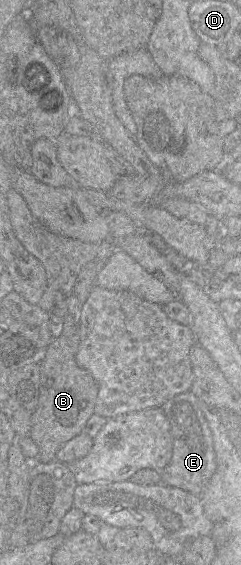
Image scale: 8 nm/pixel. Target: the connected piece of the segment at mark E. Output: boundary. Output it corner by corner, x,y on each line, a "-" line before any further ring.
189,390
175,395
161,406
170,424
173,440
170,463
161,471
161,483
200,495
216,469
216,455
209,425
197,397

